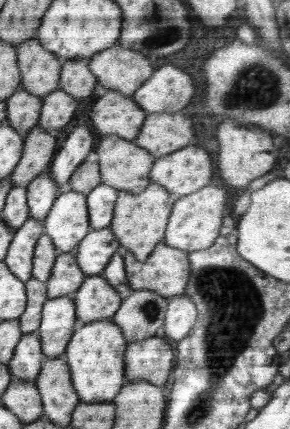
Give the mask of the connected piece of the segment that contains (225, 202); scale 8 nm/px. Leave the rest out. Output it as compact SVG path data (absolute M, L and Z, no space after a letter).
M209 183L199 191L175 200L163 238L165 244L186 252L205 250L212 246L220 236L222 218L231 212L232 203L238 195L238 192L232 192L226 185Z

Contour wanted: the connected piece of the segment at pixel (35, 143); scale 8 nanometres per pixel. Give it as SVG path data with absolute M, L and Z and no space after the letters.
M39 125L26 135L23 156L11 173L12 187L28 186L32 178L44 173L56 152L56 138Z

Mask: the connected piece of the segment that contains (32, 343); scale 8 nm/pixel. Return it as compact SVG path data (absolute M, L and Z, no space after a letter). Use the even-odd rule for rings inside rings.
M38 332L26 333L18 341L12 358L8 363L12 376L16 379L35 381L45 362L43 341Z

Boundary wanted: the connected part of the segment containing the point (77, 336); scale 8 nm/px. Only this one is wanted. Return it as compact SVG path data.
M110 319L95 320L76 327L64 356L70 367L72 386L79 401L114 401L126 382L127 337L123 329Z

